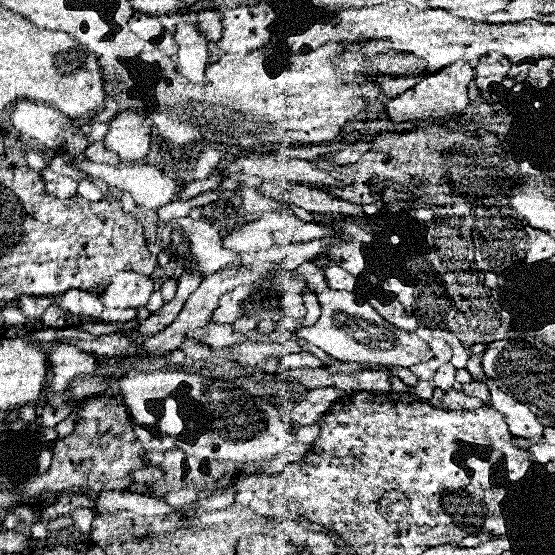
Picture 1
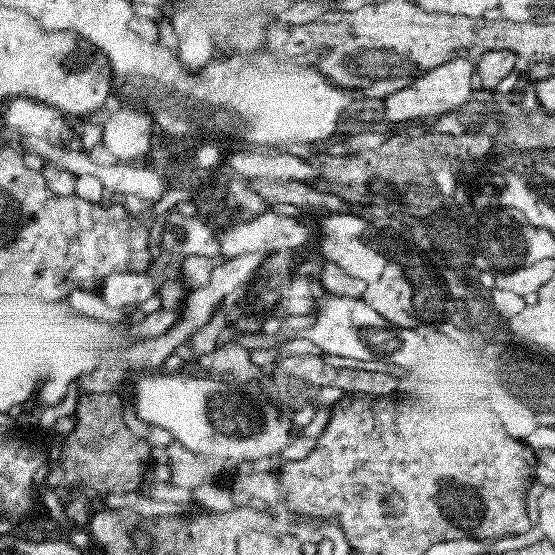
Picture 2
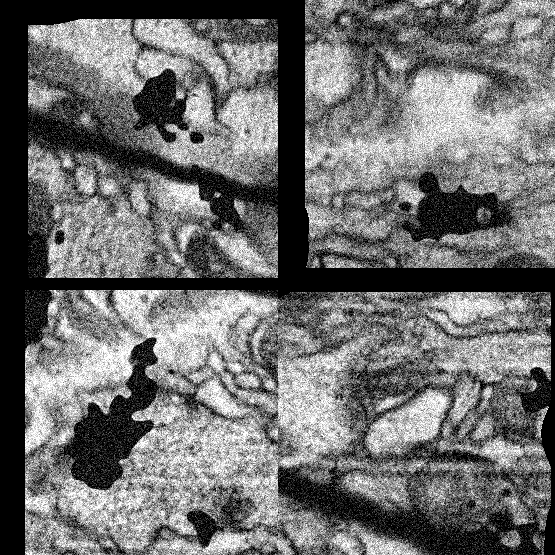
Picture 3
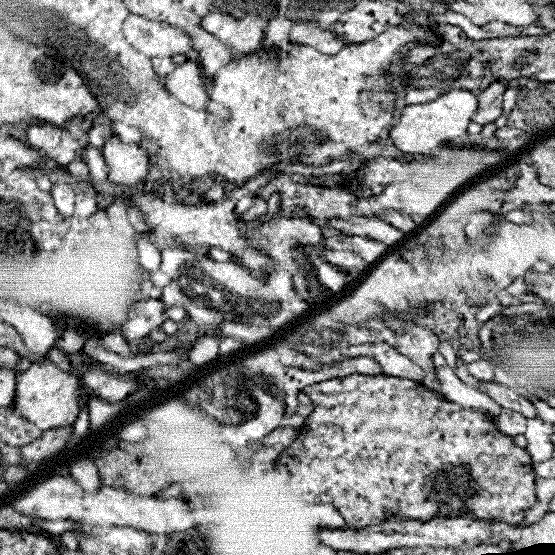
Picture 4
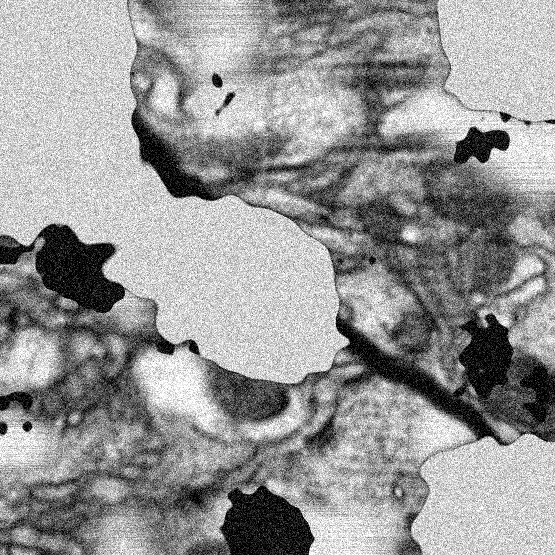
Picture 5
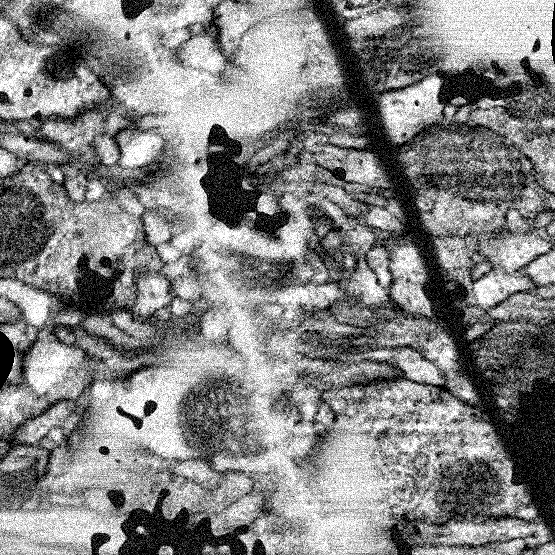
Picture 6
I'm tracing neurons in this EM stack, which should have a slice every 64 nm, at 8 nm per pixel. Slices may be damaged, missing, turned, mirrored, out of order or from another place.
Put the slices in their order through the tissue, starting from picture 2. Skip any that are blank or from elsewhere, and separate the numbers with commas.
2, 1, 5, 3, 4, 6

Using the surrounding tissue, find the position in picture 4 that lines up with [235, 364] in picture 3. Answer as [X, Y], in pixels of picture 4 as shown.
[465, 352]

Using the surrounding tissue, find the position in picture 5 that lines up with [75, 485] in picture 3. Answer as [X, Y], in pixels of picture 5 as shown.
[327, 471]

